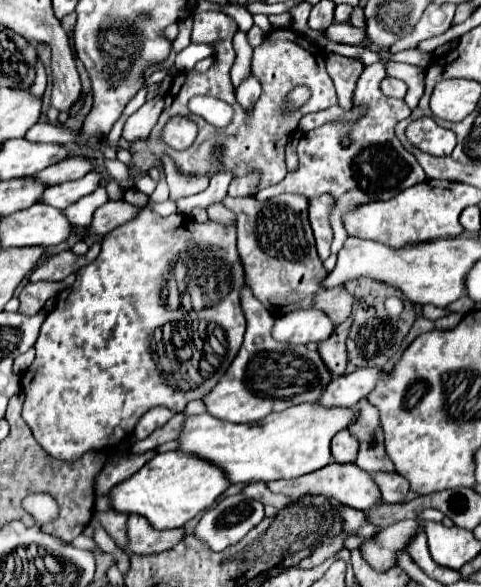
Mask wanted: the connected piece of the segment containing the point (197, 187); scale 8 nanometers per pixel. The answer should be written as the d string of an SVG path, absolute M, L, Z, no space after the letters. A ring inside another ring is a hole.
M164 159L164 175L170 187L170 199L178 201L180 197L188 197L194 193L200 193L208 187L208 177L184 177L174 171L174 163L170 159Z

